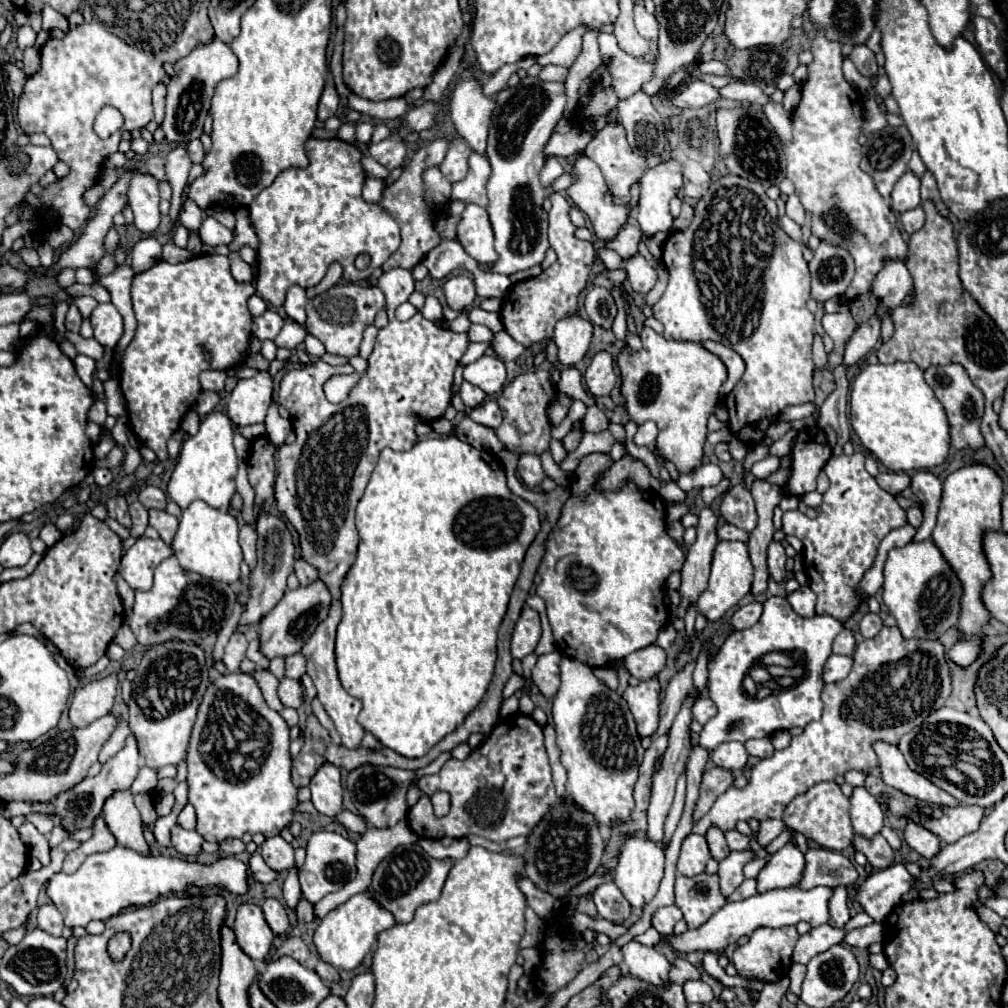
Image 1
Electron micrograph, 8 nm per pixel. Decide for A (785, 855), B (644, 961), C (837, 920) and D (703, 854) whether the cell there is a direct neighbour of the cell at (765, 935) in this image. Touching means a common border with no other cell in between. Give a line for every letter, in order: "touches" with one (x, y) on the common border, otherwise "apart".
A: apart
B: apart
C: apart
D: apart

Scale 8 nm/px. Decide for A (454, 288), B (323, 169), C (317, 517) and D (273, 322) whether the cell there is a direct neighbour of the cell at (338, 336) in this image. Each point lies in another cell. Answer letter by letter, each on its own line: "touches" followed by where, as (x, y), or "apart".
A: apart
B: touches (352, 282)
C: touches (384, 296)
D: apart

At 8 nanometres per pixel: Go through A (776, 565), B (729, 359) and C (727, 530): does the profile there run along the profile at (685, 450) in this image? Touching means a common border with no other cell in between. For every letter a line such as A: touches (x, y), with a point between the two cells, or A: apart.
A: apart
B: touches (721, 362)
C: apart

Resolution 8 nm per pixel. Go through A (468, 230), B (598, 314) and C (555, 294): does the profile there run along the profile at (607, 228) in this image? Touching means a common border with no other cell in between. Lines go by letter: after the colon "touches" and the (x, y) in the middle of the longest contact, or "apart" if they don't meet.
A: apart
B: apart
C: touches (568, 198)

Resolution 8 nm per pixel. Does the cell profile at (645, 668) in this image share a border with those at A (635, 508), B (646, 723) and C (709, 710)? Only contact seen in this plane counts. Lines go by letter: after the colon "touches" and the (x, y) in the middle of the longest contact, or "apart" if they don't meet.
A: touches (634, 652)
B: touches (648, 678)
C: apart

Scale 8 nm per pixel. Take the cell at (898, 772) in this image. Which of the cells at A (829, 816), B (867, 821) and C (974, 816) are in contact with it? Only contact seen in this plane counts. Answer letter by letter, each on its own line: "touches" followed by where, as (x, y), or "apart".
A: apart
B: apart
C: touches (914, 796)

